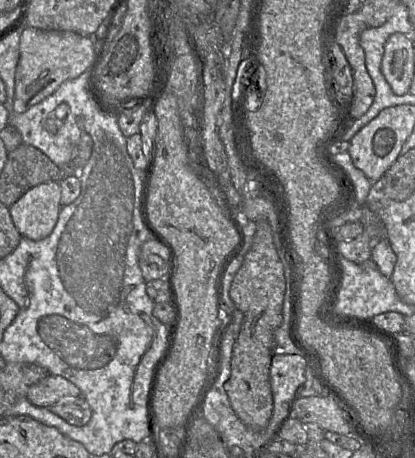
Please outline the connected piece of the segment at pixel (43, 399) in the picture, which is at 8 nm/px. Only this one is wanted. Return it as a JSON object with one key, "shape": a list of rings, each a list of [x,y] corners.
{"shape":[[[49,375],[31,386],[26,398],[37,407],[50,407],[64,397],[80,396],[80,389],[58,375]]]}

